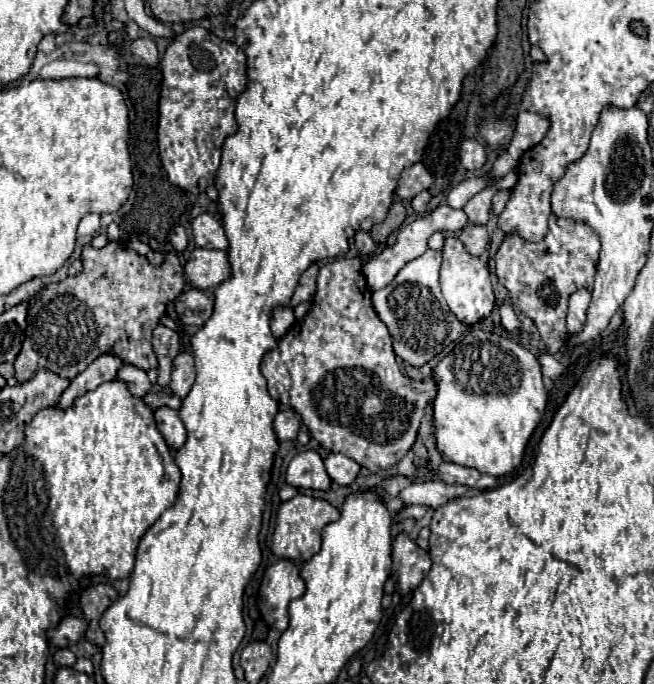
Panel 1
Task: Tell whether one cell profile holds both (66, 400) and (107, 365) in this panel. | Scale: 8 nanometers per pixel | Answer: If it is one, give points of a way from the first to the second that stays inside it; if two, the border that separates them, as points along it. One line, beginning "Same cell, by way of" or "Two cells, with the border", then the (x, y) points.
Same cell, by way of (87, 374), (100, 364)

